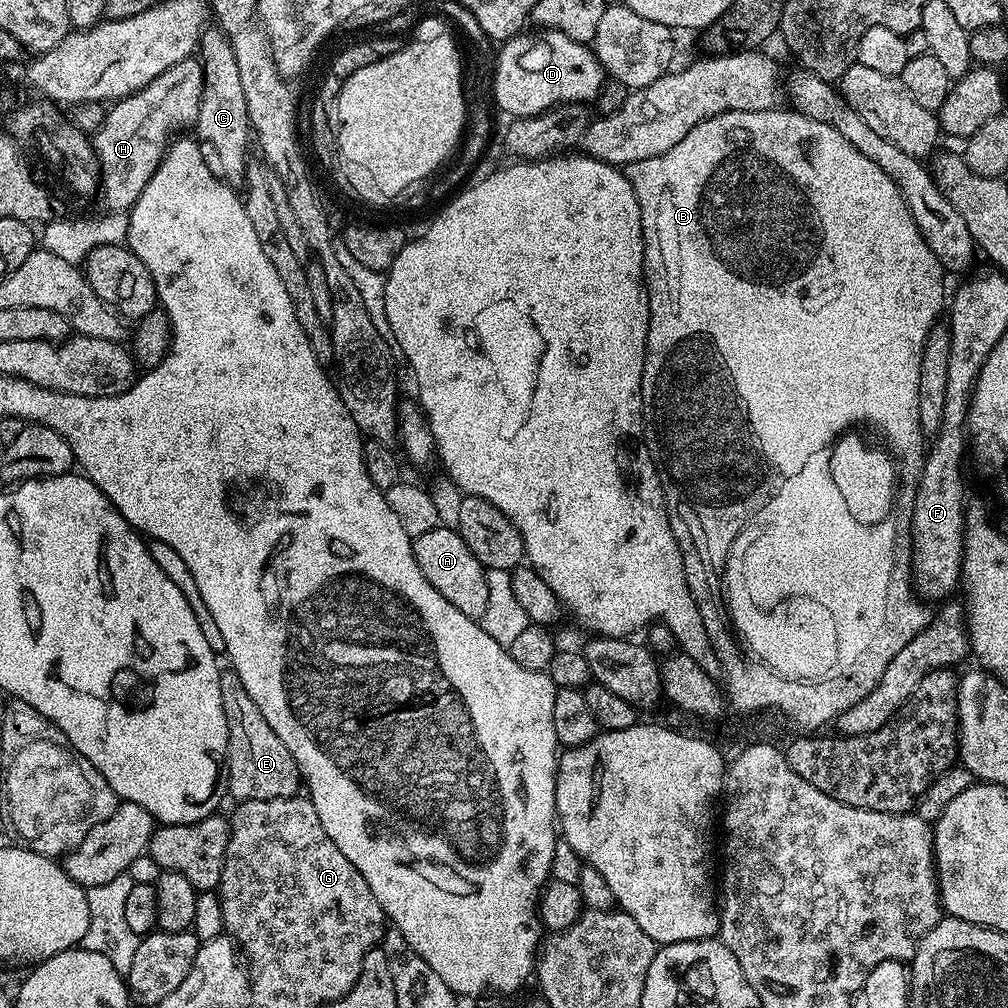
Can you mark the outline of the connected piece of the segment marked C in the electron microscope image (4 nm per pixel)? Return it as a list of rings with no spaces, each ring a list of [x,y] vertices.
[[[219,26],[205,27],[200,35],[198,60],[204,73],[204,89],[198,106],[198,118],[194,125],[194,132],[197,132],[195,135],[203,141],[211,155],[212,152],[216,155],[214,164],[220,179],[233,186],[243,185],[246,165],[250,160],[248,157],[250,125],[246,110],[246,94],[242,78],[238,78],[238,62],[234,62],[234,50]]]

